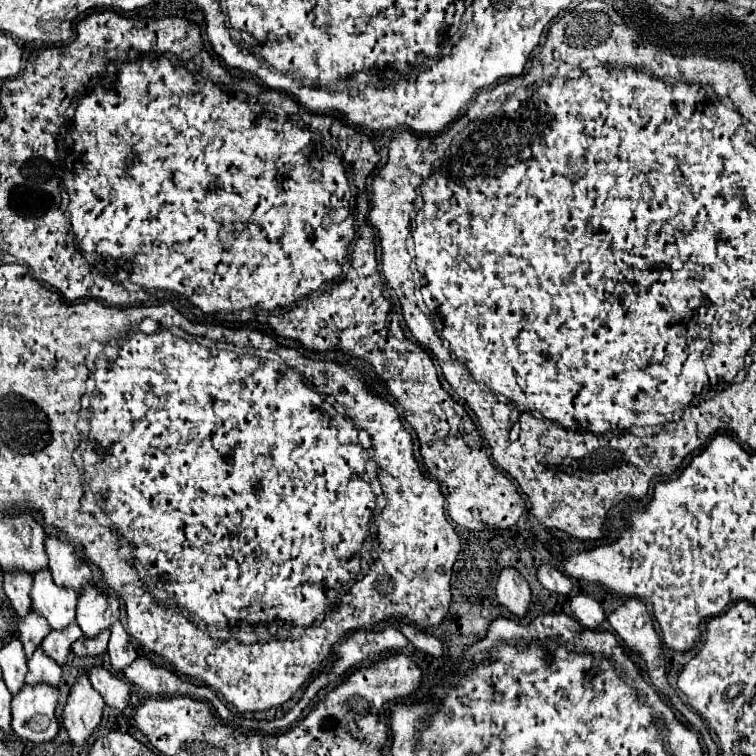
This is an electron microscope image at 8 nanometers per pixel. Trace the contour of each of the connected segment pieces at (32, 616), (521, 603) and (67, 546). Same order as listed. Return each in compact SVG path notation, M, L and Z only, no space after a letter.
M33 609L19 619L19 637L25 647L25 655L33 655L33 651L41 645L45 635L51 631L45 617L35 613Z
M505 567L499 573L495 593L503 607L507 607L517 617L525 617L531 603L531 591L527 581L515 567Z
M45 537L45 553L57 585L69 585L79 593L81 587L91 581L89 563L75 553L75 547L69 541Z

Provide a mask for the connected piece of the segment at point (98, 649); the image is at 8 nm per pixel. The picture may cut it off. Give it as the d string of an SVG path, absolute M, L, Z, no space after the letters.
M101 631L97 637L79 637L73 643L73 653L77 657L93 657L93 655L103 655L107 651L107 641L109 641L109 631Z

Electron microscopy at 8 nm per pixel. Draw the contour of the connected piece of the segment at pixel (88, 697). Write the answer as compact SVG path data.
M87 671L79 673L63 707L63 727L75 745L83 745L87 737L99 727L105 701L97 691L93 691Z

